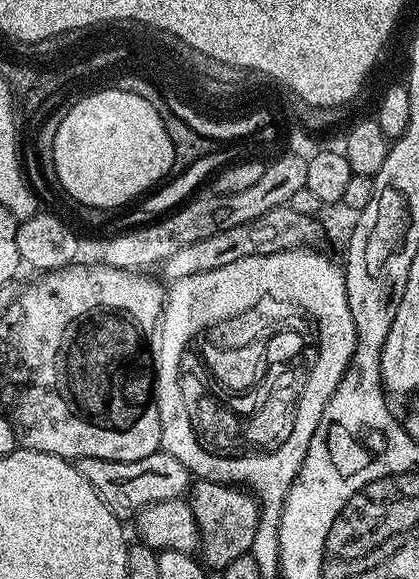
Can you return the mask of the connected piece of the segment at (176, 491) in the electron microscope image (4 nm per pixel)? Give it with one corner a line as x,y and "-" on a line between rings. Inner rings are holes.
157,451
147,454
139,462
115,462
107,458
79,458
75,462
79,474
91,482
91,490
99,494
99,498
109,507
111,514
125,522
127,518
136,517
149,504
182,499
191,487
191,473
179,458
171,458
171,454

